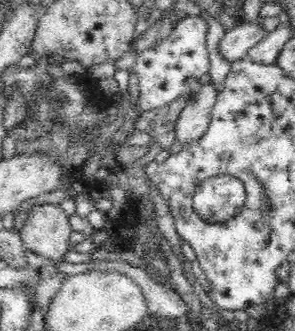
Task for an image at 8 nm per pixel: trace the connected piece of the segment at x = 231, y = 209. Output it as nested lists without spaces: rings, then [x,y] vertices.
[[[232,175],[205,178],[196,187],[194,207],[210,223],[227,221],[244,208],[246,190],[243,182]]]

